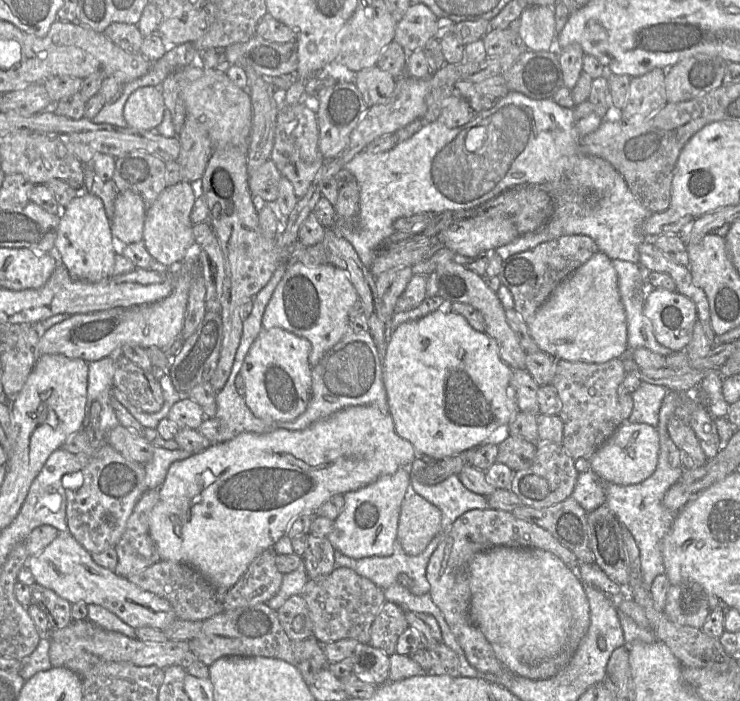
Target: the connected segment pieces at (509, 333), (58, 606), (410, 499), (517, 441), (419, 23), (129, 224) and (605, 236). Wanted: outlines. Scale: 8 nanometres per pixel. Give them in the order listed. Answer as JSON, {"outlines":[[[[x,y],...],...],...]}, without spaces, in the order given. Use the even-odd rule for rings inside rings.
{"outlines":[[[[453,259],[444,264],[440,264],[435,269],[434,273],[437,280],[438,295],[441,296],[448,304],[459,302],[470,304],[476,308],[483,316],[485,333],[492,337],[498,345],[500,358],[511,369],[524,370],[527,354],[520,346],[515,333],[507,323],[505,308],[497,294],[486,285],[483,277],[466,269],[460,261],[454,261]]],[[[37,583],[31,585],[30,588],[32,604],[37,605],[45,613],[50,630],[70,624],[72,621],[70,602]]],[[[409,492],[404,498],[397,528],[397,539],[406,554],[422,553],[437,535],[441,511],[422,496]]],[[[511,435],[497,447],[496,462],[507,465],[513,472],[528,468],[536,455],[535,443]]],[[[412,3],[403,18],[397,22],[394,41],[401,45],[408,53],[411,53],[415,50],[423,50],[426,43],[431,38],[435,38],[437,21],[438,17],[427,5],[423,3]]],[[[130,190],[118,192],[111,221],[114,241],[119,246],[142,241],[145,218],[145,205],[137,193]]],[[[579,150],[577,153],[572,153],[567,157],[565,168],[569,168],[568,175],[561,182],[537,185],[555,199],[553,220],[546,227],[538,231],[520,235],[512,242],[497,247],[495,252],[499,254],[503,260],[506,260],[510,256],[532,249],[540,243],[548,242],[564,235],[582,234],[591,237],[597,244],[598,250],[604,252],[610,259],[621,259],[638,263],[638,246],[645,239],[652,240],[654,237],[645,236],[641,231],[641,226],[644,220],[654,212],[651,212],[635,198],[623,176],[610,162],[601,157],[585,154]],[[592,194],[596,194],[597,202],[592,198]]]]}

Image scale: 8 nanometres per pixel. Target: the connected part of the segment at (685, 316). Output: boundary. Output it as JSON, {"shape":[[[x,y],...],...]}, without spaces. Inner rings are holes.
{"shape":[[[651,288],[646,295],[643,313],[649,319],[653,334],[661,345],[671,349],[674,353],[685,350],[692,338],[697,321],[696,305],[690,298],[677,291]]]}

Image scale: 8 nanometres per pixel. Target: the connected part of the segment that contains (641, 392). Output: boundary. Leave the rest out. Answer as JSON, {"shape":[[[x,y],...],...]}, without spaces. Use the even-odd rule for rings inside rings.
{"shape":[[[642,381],[640,387],[631,393],[633,409],[626,422],[645,423],[657,428],[661,404],[668,391],[663,385]]]}

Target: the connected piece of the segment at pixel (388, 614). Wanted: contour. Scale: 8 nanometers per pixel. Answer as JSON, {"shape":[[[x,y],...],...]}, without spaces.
{"shape":[[[385,601],[370,628],[369,645],[393,655],[399,636],[409,627],[404,610]]]}

